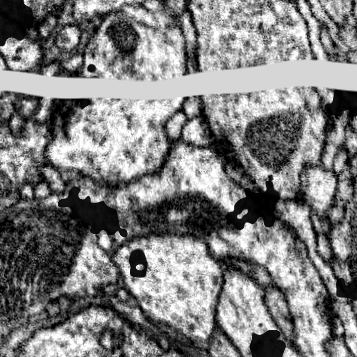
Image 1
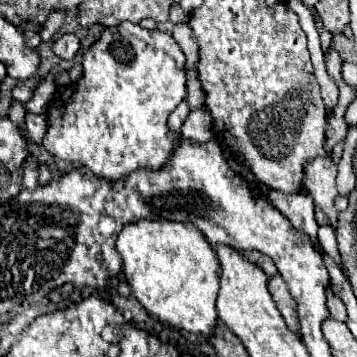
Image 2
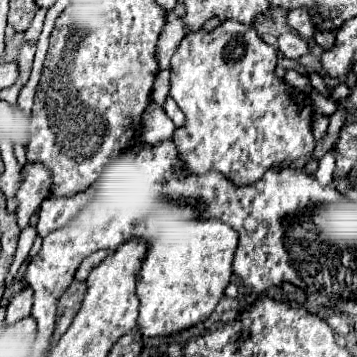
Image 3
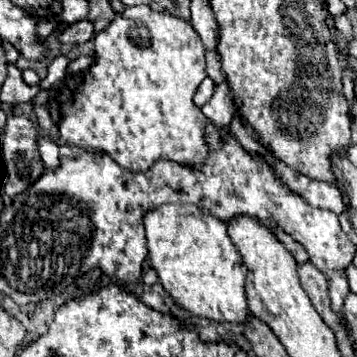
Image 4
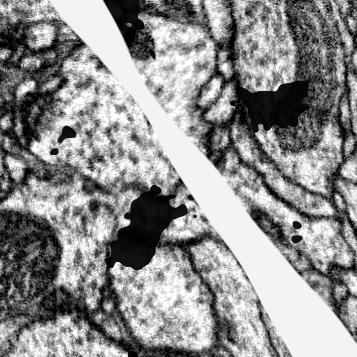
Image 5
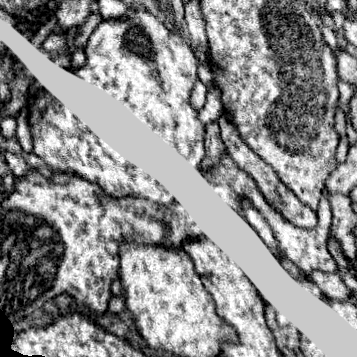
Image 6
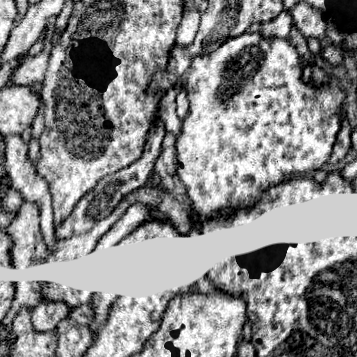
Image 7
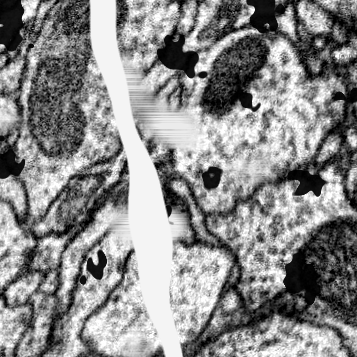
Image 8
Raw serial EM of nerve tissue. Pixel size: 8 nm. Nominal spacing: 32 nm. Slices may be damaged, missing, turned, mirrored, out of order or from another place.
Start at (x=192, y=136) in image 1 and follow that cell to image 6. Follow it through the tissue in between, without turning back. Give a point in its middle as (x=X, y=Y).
(x=214, y=104)

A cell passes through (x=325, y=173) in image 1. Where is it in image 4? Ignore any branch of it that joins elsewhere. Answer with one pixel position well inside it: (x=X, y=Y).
(x=353, y=178)

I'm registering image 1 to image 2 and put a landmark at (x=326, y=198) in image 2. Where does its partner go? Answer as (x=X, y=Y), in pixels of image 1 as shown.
(x=326, y=209)

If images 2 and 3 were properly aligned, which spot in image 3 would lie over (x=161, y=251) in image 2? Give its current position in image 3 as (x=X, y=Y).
(x=195, y=251)

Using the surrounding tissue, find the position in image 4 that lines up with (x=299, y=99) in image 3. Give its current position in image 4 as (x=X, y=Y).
(x=75, y=86)

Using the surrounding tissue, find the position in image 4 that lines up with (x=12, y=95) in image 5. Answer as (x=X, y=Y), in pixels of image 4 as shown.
(x=46, y=71)

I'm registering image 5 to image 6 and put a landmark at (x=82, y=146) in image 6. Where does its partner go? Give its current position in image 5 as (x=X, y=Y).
(x=86, y=139)

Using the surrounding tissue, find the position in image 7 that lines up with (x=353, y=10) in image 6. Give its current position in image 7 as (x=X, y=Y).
(x=34, y=10)

